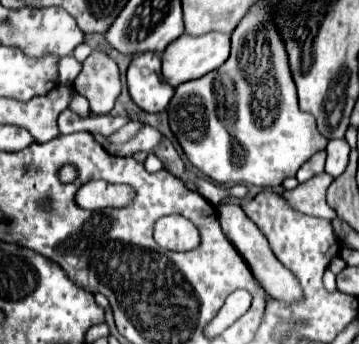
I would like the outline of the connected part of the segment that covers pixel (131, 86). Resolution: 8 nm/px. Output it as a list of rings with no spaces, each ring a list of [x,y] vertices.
[[[137,54],[127,68],[127,90],[131,100],[145,112],[163,112],[173,98],[173,88],[161,76],[159,54]]]

